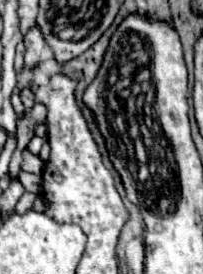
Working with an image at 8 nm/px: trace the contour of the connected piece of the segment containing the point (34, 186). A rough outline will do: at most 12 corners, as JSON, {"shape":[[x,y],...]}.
{"shape":[[21,171],[26,191],[41,193],[41,176]]}

